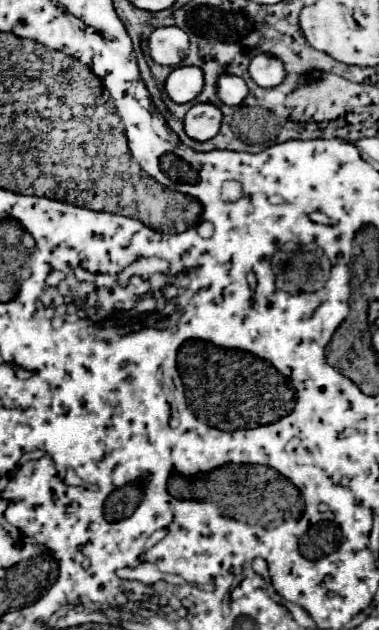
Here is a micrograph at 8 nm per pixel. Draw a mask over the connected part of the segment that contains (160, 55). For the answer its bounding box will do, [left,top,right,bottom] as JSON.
[148,27,188,65]

